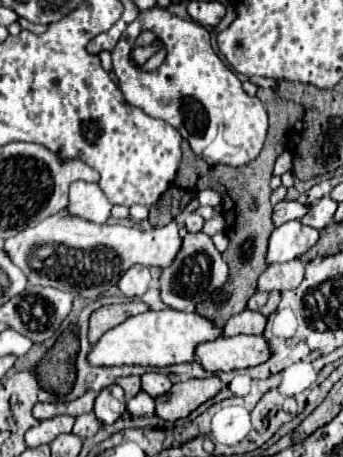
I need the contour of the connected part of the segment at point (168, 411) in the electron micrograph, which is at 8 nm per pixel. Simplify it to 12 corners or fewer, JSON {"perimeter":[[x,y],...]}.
{"perimeter":[[218,376],[178,382],[156,398],[164,420],[186,418],[222,390]]}

